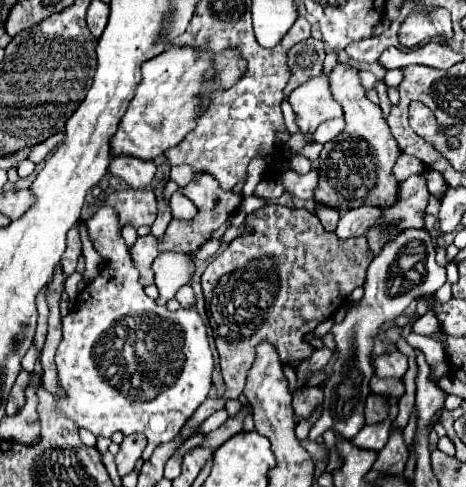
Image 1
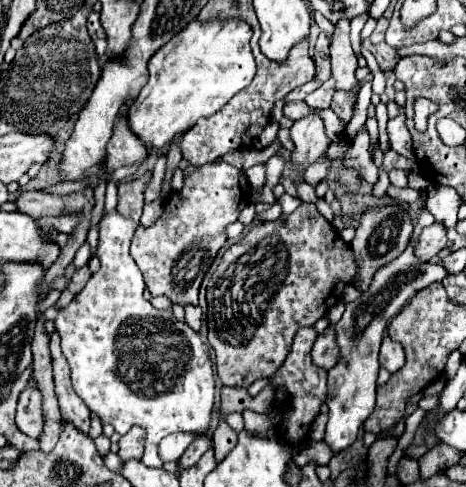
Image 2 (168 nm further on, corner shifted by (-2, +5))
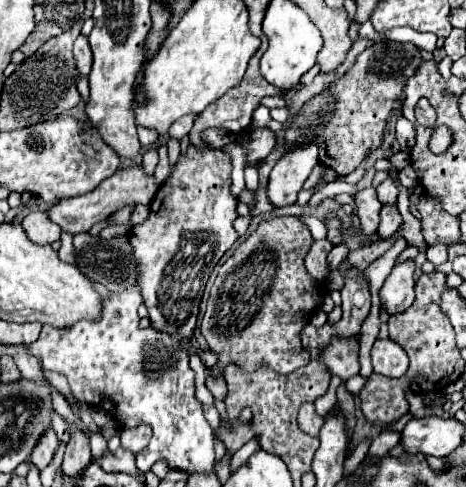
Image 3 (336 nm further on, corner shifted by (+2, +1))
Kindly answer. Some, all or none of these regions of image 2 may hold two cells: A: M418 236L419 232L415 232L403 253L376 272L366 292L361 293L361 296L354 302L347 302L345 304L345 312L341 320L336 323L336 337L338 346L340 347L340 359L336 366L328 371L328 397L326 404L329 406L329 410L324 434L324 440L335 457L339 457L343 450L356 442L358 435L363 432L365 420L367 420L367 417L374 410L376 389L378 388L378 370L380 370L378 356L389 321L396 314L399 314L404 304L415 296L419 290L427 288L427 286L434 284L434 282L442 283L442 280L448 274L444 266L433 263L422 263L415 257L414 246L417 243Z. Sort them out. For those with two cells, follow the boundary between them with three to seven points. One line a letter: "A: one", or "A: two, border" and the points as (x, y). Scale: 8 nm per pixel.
A: one

